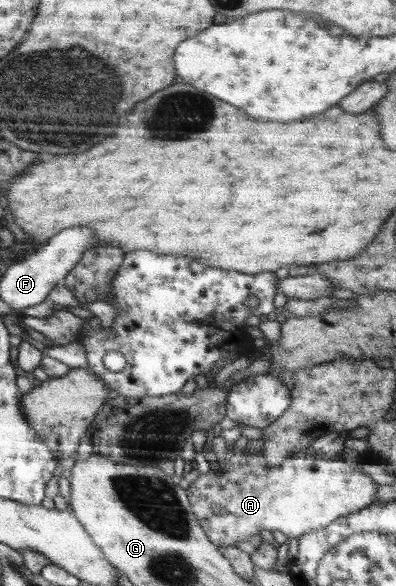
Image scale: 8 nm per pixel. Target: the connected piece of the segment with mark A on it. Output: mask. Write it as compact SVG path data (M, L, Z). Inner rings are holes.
M216 436L212 449L218 457L221 470L211 470L206 474L200 474L195 481L190 482L186 493L192 503L193 515L197 518L201 529L208 535L210 542L217 547L234 547L254 535L259 535L263 530L282 532L288 538L300 538L310 531L326 528L343 516L350 513L362 512L372 506L378 491L378 483L364 471L354 469L350 464L346 465L342 458L324 459L324 455L306 455L296 453L292 457L286 457L278 467L266 467L264 455L261 452L247 454L242 443L231 445L222 436Z

